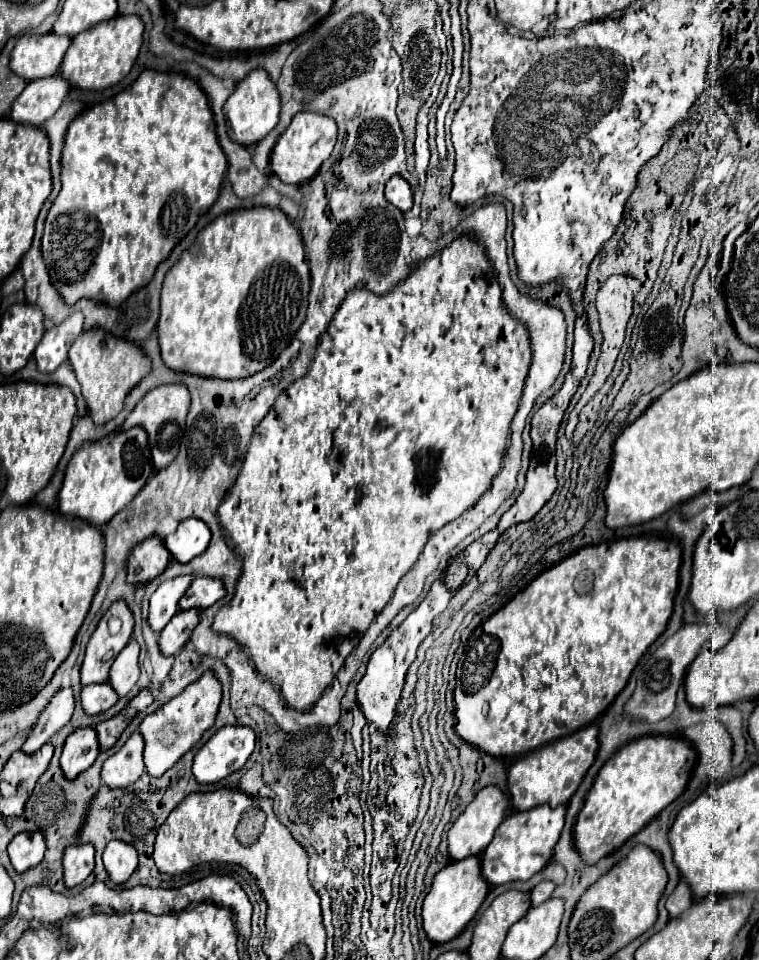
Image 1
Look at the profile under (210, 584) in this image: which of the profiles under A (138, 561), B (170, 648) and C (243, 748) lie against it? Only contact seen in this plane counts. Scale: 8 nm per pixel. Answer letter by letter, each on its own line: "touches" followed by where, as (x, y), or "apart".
A: apart
B: touches (190, 608)
C: apart

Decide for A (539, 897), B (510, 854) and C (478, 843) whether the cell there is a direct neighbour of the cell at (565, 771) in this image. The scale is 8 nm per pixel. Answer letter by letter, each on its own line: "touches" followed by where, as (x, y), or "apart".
A: apart
B: touches (540, 805)
C: touches (509, 800)

